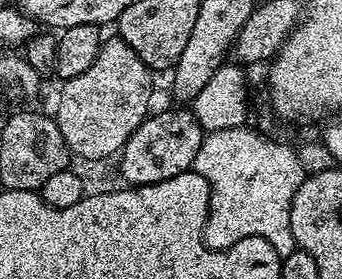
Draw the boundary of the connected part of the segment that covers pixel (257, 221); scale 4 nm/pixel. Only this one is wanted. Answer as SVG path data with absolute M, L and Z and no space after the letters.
M246 125L232 127L215 133L207 132L202 146L194 160L193 172L204 175L210 184L210 214L206 220L206 246L209 249L231 249L239 243L249 242L252 237L268 239L283 257L292 255L296 248L292 227L290 226L290 208L298 186L304 180L301 159L295 148L289 149L270 137L250 129Z

